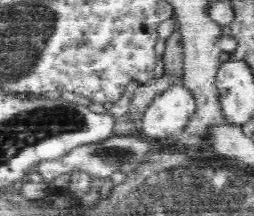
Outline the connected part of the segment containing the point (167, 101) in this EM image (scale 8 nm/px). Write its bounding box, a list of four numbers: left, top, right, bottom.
[139,84,196,143]

